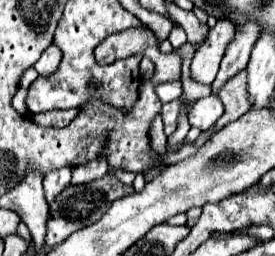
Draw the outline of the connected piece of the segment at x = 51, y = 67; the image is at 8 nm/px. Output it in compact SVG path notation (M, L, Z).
M50 45L44 53L42 53L42 57L34 63L34 69L38 71L38 75L42 75L42 77L46 77L48 73L54 73L56 71L56 65L60 63L60 51L54 47L54 45Z

